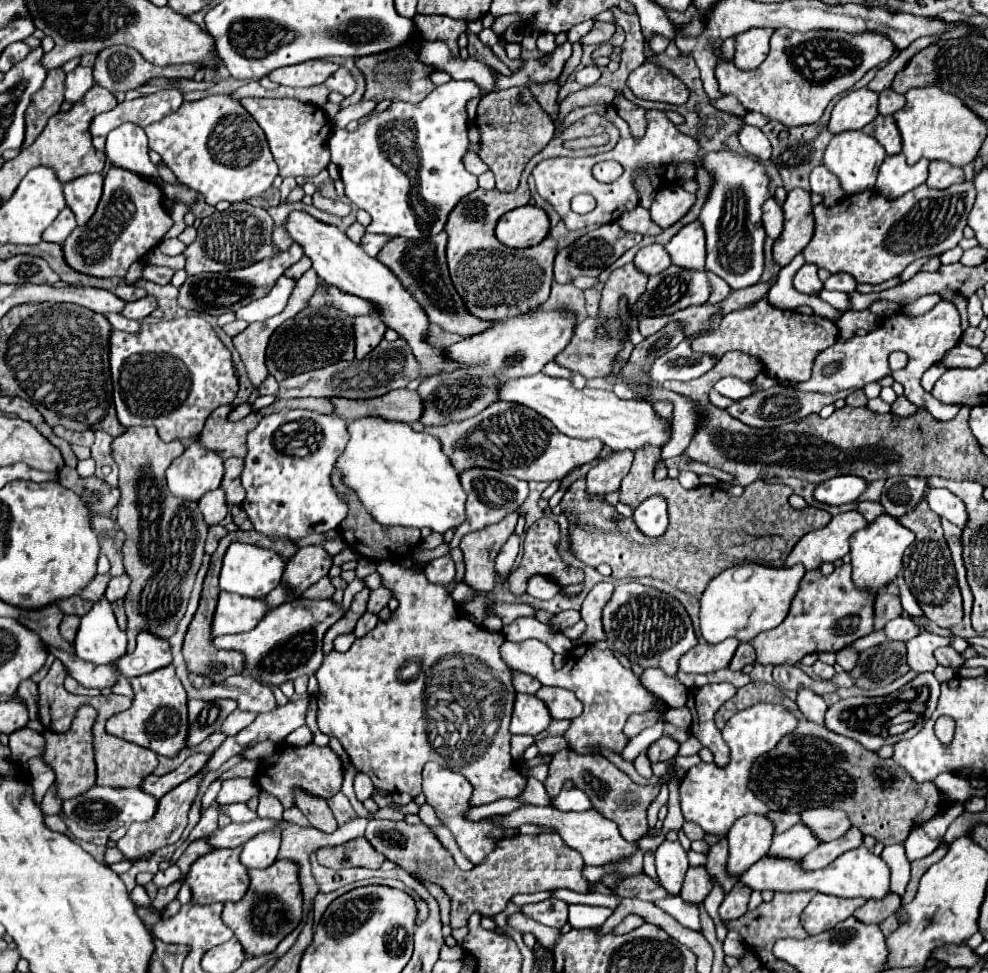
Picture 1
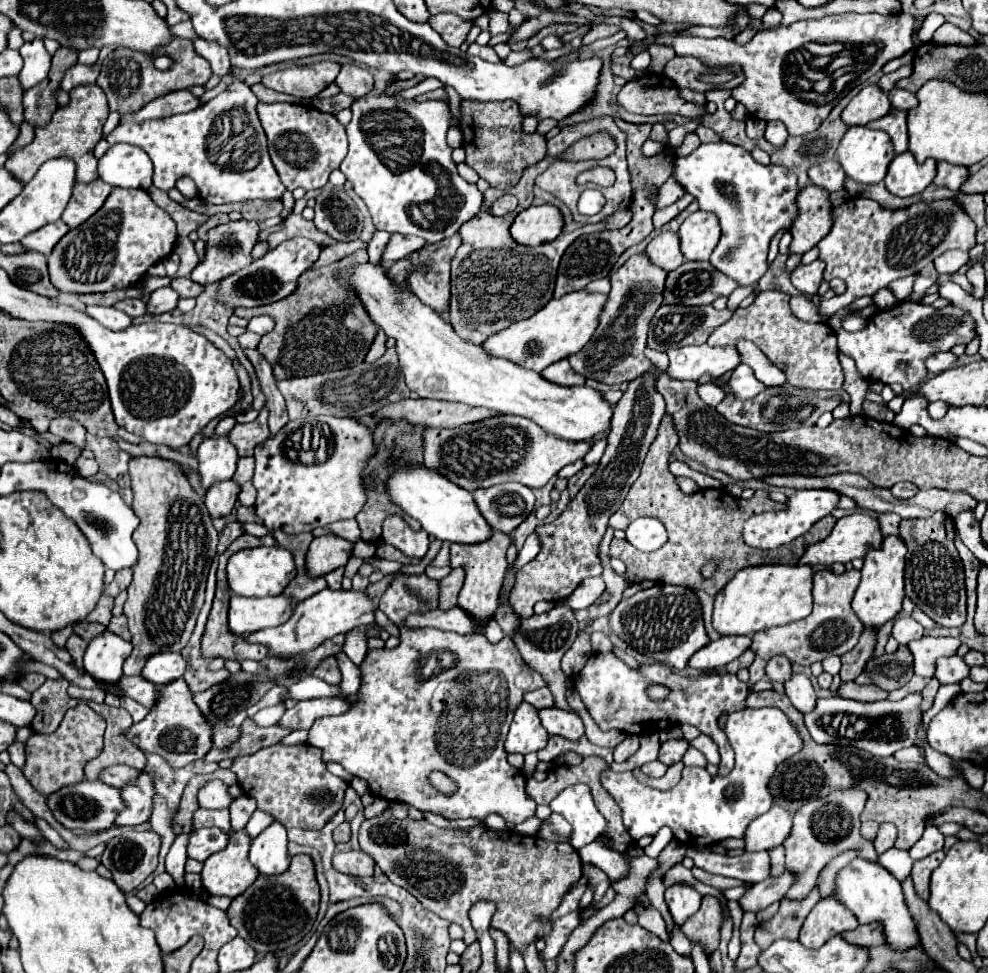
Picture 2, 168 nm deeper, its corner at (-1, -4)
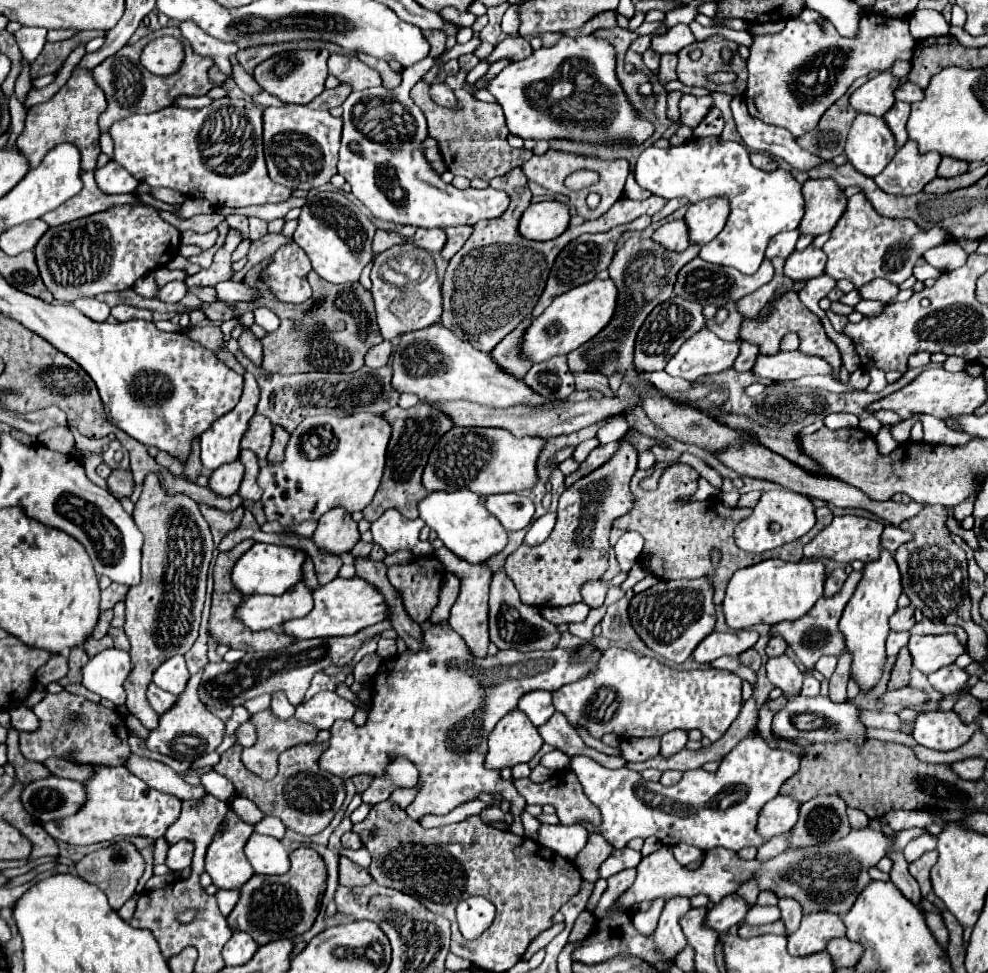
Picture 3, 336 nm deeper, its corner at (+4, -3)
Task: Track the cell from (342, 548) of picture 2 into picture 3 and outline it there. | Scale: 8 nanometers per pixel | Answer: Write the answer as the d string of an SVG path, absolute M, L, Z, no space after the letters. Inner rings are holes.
M331 509L319 519L319 525L313 533L313 541L321 551L327 551L331 555L347 553L355 547L359 541L357 523L351 519L351 515L345 509Z

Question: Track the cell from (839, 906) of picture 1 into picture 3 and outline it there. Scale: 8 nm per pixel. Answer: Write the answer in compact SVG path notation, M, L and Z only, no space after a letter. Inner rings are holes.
M809 913L803 915L801 927L789 935L789 953L791 955L811 955L827 947L827 941L833 937L845 937L845 923L837 913Z

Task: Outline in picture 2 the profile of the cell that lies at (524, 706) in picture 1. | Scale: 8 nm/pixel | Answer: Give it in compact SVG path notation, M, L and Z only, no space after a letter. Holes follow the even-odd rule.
M522 702L514 712L504 750L508 754L528 754L542 750L546 742L548 732L540 726L538 710L534 706L528 706L528 702Z

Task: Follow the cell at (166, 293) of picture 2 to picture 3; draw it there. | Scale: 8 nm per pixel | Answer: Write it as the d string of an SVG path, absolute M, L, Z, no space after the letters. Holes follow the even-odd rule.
M171 281L157 291L157 297L163 303L177 303L185 293L187 293L187 285L183 281Z

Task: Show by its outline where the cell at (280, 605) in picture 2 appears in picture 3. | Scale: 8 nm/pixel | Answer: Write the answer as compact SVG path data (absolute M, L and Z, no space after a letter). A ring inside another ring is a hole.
M301 583L279 597L245 597L235 609L235 619L253 631L277 629L283 621L305 617L313 609L311 591Z

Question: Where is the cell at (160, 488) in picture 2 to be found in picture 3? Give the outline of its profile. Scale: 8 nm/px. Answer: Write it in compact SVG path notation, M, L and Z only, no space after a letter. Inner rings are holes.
M149 473L143 481L143 491L135 503L133 519L135 519L135 525L139 527L139 531L143 533L145 543L143 543L143 557L141 557L141 565L143 565L141 583L133 585L125 597L125 625L123 625L123 629L131 643L129 655L131 655L131 665L133 665L133 669L125 681L125 693L127 693L125 705L147 729L155 729L159 715L147 703L145 691L147 691L147 685L151 683L153 671L169 657L173 657L177 653L181 653L181 655L187 653L197 639L197 629L201 623L201 609L203 609L203 601L205 601L205 579L207 579L207 569L209 569L209 561L213 557L215 545L211 539L209 525L199 511L199 505L187 495L181 495L181 493L169 495L167 489L163 489L163 485L159 483L159 477L155 473Z

